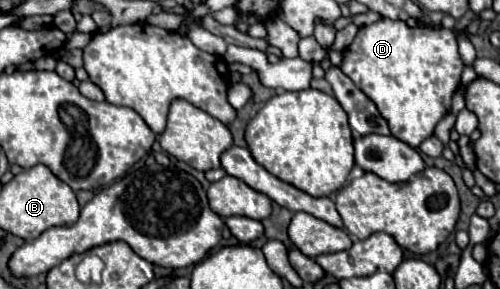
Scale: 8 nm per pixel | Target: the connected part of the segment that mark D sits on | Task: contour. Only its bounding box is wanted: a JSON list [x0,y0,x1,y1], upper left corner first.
[341,17,463,149]

